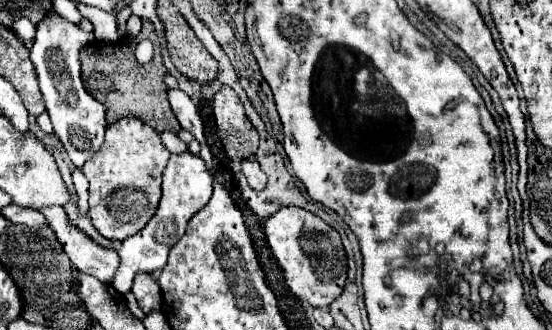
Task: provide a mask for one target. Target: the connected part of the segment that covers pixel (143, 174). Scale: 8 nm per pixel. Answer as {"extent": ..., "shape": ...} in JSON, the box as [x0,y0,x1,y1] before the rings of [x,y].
{"extent":[83,116,169,240],"shape":[[[127,116],[127,118],[121,118],[115,124],[107,126],[103,146],[99,148],[95,158],[91,158],[83,166],[83,172],[91,182],[91,188],[89,188],[89,216],[93,220],[93,226],[105,238],[109,238],[109,240],[129,238],[129,236],[137,234],[151,220],[151,214],[155,214],[159,198],[161,198],[161,174],[165,170],[167,158],[169,158],[169,152],[161,144],[159,134],[149,124],[141,122],[139,118]]]}

